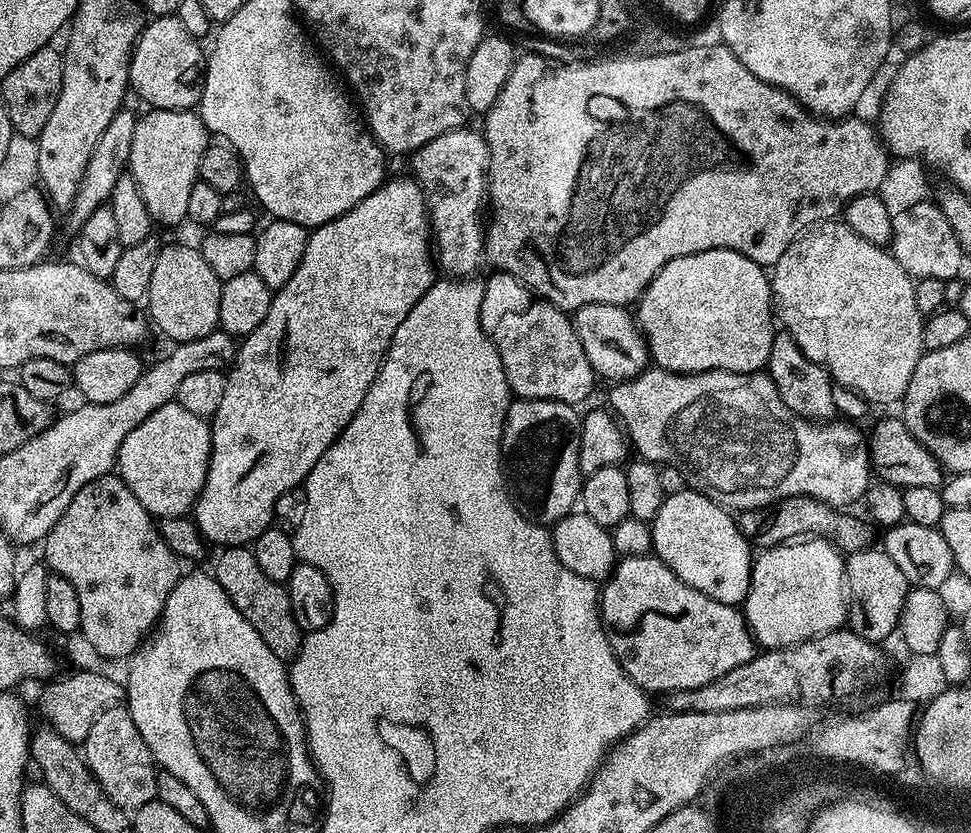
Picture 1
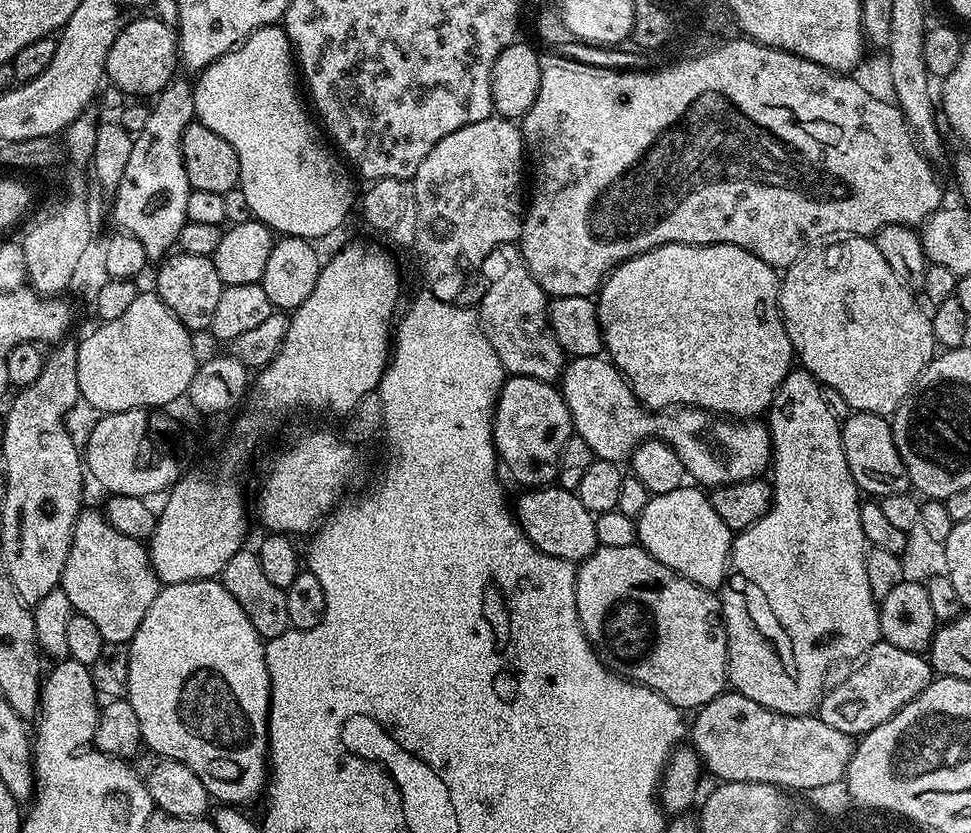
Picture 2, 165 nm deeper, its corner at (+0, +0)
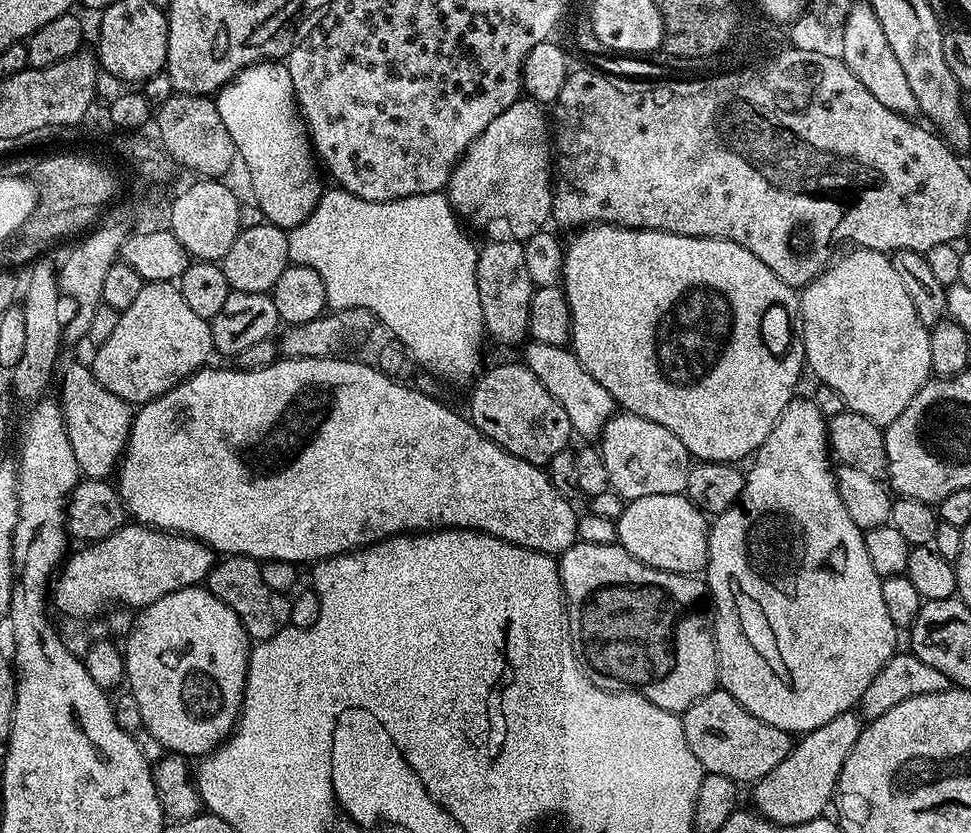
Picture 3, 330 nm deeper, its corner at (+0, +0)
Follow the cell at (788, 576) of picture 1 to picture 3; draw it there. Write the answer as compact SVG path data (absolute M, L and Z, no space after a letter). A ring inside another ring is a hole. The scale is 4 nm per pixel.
M793 398L786 406L786 410L782 410L774 430L770 430L766 442L762 442L762 446L754 454L754 459L747 465L749 468L744 472L744 489L740 499L711 521L708 530L706 565L706 573L708 572L706 587L714 605L719 687L730 693L746 711L754 714L754 718L762 718L762 722L770 726L778 726L778 730L789 734L813 732L818 730L818 726L826 726L826 722L838 718L838 714L853 711L866 686L874 680L874 674L878 674L878 670L882 670L882 666L886 666L891 656L897 655L898 652L896 648L898 630L894 622L890 622L890 613L887 612L886 602L882 599L880 585L882 577L874 570L874 566L870 566L864 532L858 526L854 526L854 518L850 518L836 489L834 464L830 459L828 443L828 420L822 414L822 410L818 410L815 399L800 399Z

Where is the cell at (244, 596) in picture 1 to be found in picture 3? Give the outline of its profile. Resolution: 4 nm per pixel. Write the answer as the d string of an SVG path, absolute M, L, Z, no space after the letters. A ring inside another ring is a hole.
M224 556L217 559L208 575L206 587L214 594L214 598L226 602L226 606L238 614L249 641L269 640L289 627L292 600L285 593L272 589L262 579L260 564L250 556Z

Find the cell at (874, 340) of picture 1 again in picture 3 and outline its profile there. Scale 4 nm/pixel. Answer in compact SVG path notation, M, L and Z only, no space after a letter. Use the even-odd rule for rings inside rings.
M857 247L845 252L848 253L841 260L839 257L835 262L829 264L819 276L814 277L809 284L804 285L799 293L800 335L804 341L804 359L810 372L812 368L813 374L817 376L815 379L819 383L831 386L833 390L838 390L838 394L842 394L842 402L847 411L857 412L863 418L868 418L877 427L885 429L890 422L894 422L894 418L898 418L898 414L902 414L902 410L906 410L906 406L910 406L910 398L914 398L914 394L918 394L918 390L922 390L922 386L927 384L933 375L930 366L929 329L925 328L924 323L918 318L918 314L910 302L910 297L906 294L906 286L902 286L891 259L885 253Z

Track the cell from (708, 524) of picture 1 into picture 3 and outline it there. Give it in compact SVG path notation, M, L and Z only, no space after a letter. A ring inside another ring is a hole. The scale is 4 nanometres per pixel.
M650 494L625 503L624 512L616 521L616 538L631 556L646 566L663 572L696 574L708 562L709 527L709 517L687 495Z

